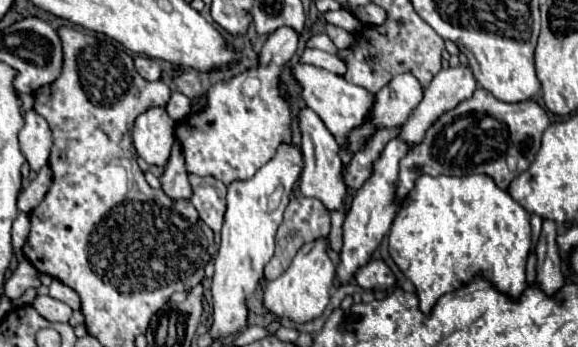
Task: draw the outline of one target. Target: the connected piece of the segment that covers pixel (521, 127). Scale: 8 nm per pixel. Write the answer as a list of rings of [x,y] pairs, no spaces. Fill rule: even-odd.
[[[477,89],[471,99],[461,101],[455,109],[441,115],[425,139],[415,145],[407,157],[401,159],[401,171],[397,181],[397,201],[413,189],[413,183],[419,175],[489,175],[501,189],[507,189],[509,183],[523,171],[529,169],[535,153],[541,145],[541,135],[549,127],[549,113],[533,99],[519,103],[505,103],[493,97],[485,89]]]

